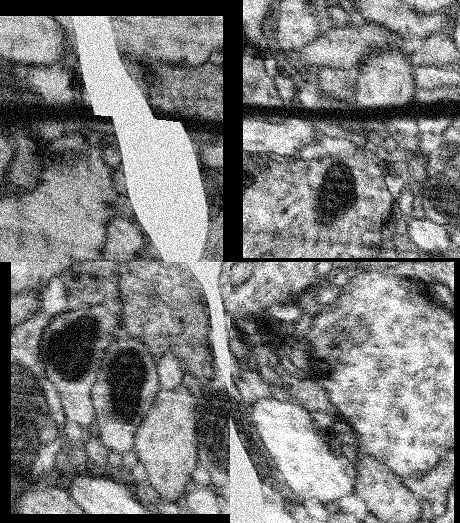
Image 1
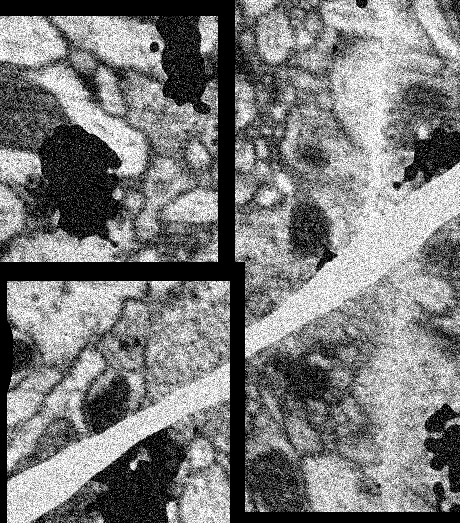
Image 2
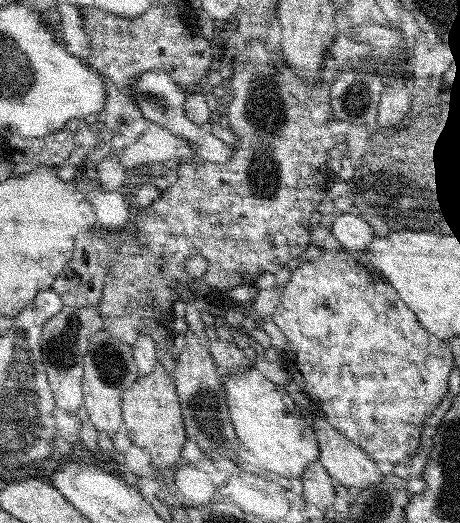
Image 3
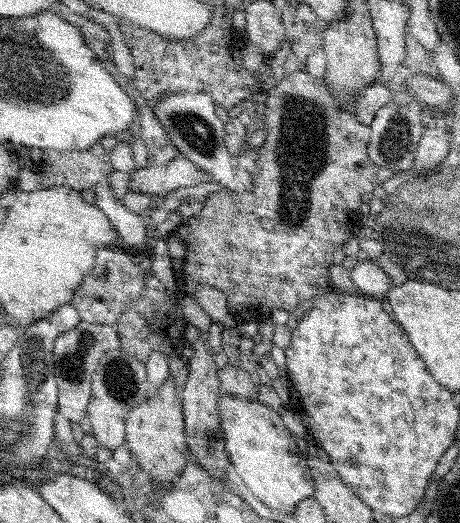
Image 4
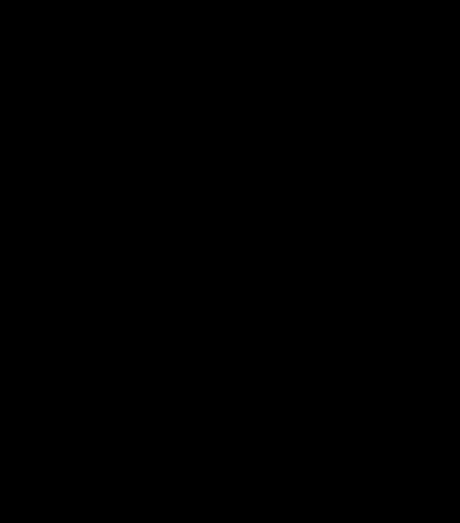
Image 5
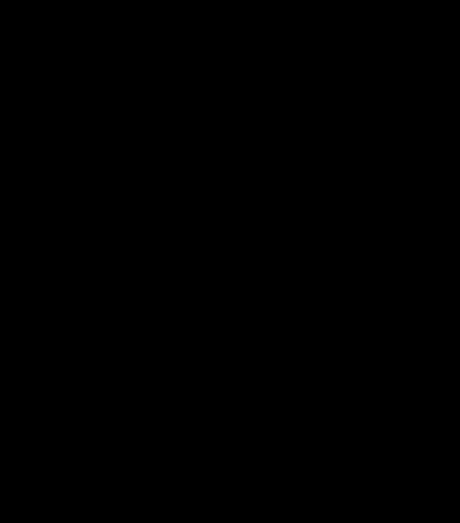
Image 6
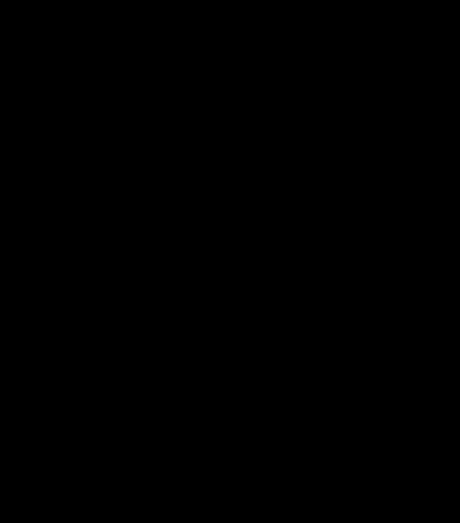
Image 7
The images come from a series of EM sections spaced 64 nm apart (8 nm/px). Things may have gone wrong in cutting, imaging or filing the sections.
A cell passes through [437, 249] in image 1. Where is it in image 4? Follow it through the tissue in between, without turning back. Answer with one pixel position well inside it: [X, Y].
[372, 282]

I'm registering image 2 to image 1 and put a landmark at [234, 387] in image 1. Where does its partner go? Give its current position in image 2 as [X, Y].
[289, 445]

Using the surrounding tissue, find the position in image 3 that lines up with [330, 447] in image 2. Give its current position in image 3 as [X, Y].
[259, 373]

